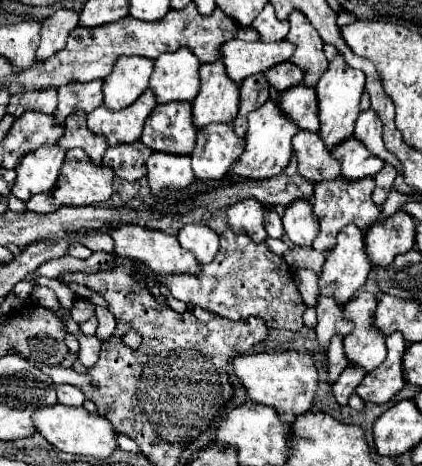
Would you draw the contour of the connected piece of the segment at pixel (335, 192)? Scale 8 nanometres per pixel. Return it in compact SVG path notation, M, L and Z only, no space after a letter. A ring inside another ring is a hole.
M332 179L332 183L318 183L314 187L314 215L320 223L320 235L314 241L314 249L328 253L336 245L336 233L346 227L348 223L354 223L360 231L368 231L376 219L380 217L380 209L372 203L372 189L374 179L362 179L360 183L344 183L344 179Z

